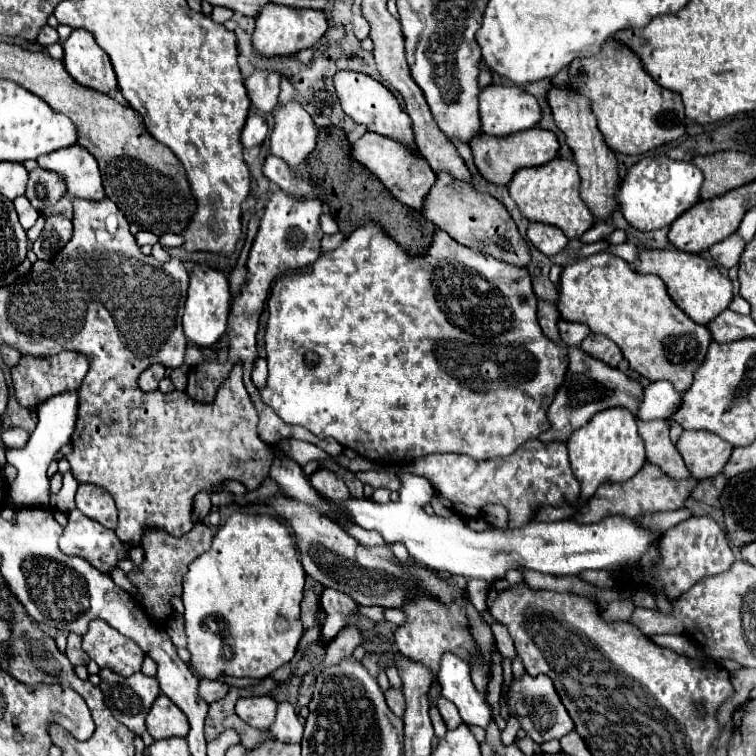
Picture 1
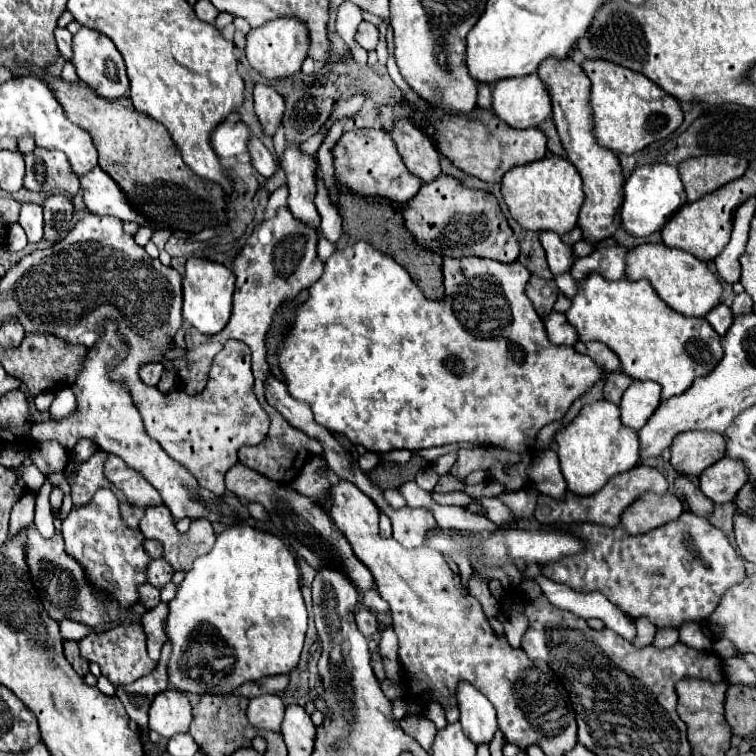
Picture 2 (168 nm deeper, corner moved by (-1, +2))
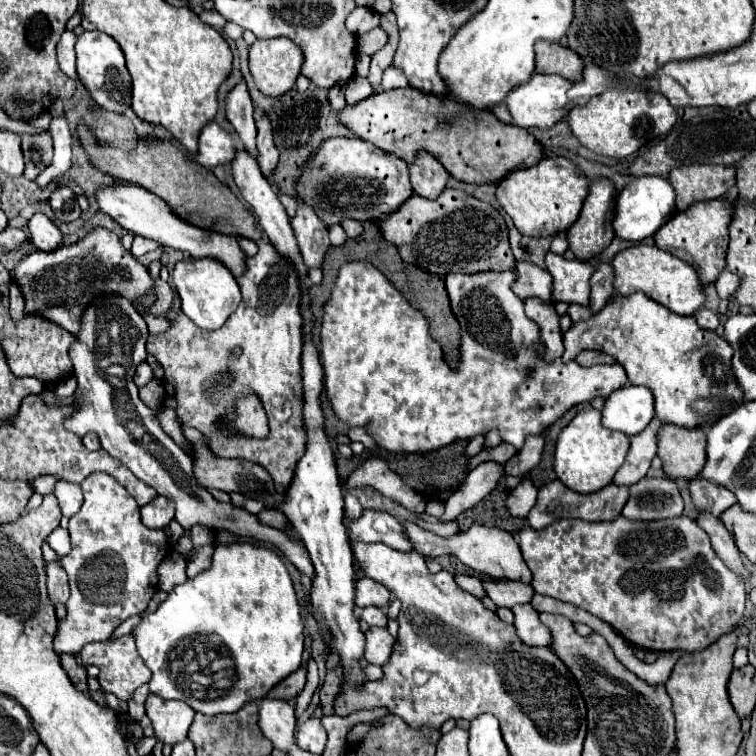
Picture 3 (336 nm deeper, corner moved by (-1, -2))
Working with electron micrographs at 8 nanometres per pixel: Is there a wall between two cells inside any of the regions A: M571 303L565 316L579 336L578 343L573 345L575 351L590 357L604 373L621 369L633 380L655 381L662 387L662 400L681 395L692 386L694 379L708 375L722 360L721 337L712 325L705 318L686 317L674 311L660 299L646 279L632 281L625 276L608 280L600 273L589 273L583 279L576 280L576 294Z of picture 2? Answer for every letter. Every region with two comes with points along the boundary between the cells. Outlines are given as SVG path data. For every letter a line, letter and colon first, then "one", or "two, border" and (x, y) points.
A: two, border (579, 340), (599, 340), (603, 342), (619, 359), (620, 368)

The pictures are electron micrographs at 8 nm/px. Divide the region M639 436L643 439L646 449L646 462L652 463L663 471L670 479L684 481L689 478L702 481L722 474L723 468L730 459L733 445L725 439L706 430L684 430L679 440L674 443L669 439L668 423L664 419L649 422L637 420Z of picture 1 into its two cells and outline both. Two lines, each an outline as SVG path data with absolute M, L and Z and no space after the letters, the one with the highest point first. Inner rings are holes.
M664 419L649 422L637 420L639 436L646 449L646 462L652 463L670 479L684 481L692 478L683 458L676 449L676 444L669 439L668 423Z
M684 430L676 442L688 471L698 481L722 474L733 448L731 443L706 430Z

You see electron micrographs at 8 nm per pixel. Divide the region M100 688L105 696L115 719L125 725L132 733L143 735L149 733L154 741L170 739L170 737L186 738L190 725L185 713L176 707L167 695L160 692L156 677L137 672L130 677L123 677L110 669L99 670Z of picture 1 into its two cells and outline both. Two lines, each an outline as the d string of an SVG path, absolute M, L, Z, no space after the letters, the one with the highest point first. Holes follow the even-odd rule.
M110 669L99 670L98 674L101 677L101 691L115 719L123 723L132 733L135 733L135 736L143 735L143 732L146 732L145 718L149 714L155 699L161 693L156 677L141 672L130 675L130 677L123 677L123 675L118 675Z
M160 693L145 718L146 732L154 741L170 737L186 738L190 725L185 713L167 695Z

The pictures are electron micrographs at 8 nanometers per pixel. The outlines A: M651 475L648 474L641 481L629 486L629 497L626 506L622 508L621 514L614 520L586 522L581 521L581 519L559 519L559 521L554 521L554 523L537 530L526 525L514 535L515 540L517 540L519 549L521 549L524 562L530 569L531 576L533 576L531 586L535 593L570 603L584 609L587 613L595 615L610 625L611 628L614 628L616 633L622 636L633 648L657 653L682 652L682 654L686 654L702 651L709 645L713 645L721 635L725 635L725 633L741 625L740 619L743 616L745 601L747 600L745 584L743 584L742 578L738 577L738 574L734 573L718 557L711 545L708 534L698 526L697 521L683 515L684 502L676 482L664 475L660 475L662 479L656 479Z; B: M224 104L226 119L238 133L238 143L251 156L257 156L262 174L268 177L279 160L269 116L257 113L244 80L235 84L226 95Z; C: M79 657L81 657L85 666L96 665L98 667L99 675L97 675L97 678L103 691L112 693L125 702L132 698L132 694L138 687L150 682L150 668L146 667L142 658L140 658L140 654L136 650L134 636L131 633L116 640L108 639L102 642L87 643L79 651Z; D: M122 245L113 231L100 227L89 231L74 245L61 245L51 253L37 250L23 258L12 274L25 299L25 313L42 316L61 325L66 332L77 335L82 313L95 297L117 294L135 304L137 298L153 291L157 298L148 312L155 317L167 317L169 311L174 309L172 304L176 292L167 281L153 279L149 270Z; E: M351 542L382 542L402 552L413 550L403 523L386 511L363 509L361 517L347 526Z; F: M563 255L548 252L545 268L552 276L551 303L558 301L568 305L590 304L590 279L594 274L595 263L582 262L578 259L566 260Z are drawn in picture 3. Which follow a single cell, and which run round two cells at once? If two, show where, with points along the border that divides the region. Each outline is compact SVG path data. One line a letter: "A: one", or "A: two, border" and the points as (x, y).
A: two, border (621, 514), (631, 519), (642, 520), (656, 520), (682, 514)
B: two, border (256, 112), (254, 124), (256, 127), (255, 149), (257, 155)
C: one
D: one
E: one
F: one

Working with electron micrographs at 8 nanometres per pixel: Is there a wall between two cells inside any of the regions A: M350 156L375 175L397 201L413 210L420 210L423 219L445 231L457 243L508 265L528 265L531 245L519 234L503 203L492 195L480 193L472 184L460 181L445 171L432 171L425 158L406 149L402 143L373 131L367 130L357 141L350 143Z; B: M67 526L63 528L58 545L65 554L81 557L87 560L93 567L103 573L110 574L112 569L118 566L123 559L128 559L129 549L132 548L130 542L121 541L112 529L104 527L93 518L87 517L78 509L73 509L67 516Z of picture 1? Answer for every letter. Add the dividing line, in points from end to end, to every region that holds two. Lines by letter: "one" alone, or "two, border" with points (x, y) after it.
A: two, border (436, 172), (435, 180), (424, 196), (419, 207), (420, 209)
B: one

